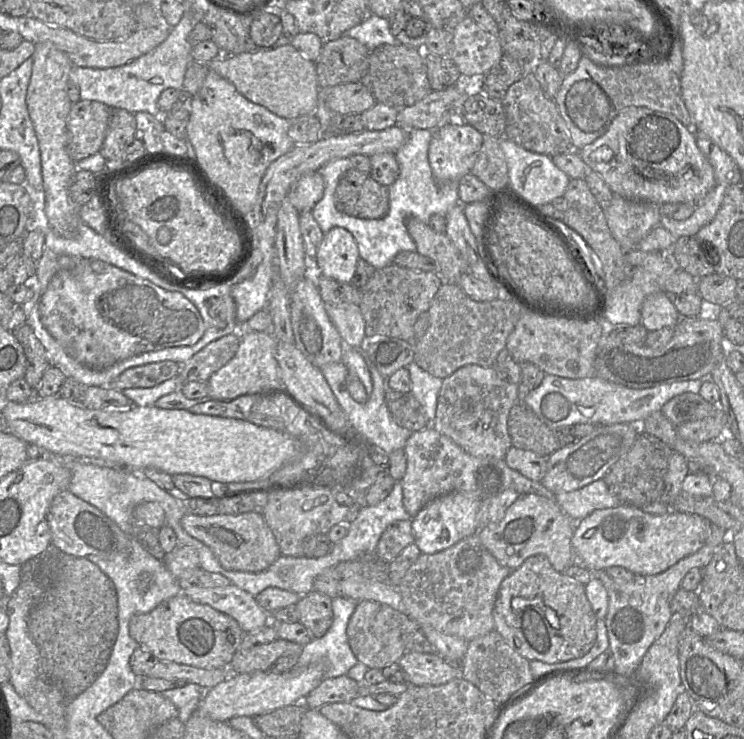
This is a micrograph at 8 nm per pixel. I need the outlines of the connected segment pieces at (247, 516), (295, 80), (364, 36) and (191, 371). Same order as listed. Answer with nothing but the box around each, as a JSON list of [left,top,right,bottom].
[[181,511,281,572],[206,44,319,120],[343,13,400,51],[178,333,240,384]]

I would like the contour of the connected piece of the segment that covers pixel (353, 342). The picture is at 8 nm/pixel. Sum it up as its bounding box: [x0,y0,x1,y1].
[325,303,367,349]

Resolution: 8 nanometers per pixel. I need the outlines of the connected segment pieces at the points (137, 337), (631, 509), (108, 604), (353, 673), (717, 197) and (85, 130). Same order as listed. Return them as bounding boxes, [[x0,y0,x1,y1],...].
[[39,259,205,369],[572,505,712,575],[28,545,118,700],[294,596,368,683],[660,185,728,239],[67,100,115,162]]

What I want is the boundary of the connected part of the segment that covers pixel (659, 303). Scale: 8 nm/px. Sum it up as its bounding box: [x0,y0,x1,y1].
[641,291,681,331]

